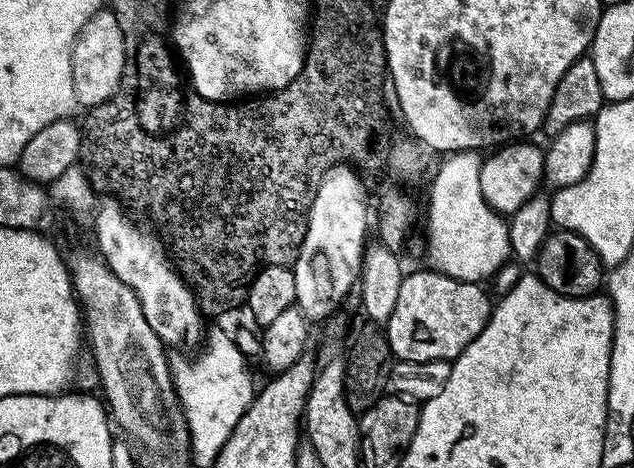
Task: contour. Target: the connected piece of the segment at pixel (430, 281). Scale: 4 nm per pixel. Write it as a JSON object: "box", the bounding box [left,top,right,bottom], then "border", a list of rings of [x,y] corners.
{"box":[386,270,494,361],"border":[[[409,270],[404,276],[402,289],[398,289],[398,305],[394,305],[394,313],[390,313],[386,324],[388,344],[399,361],[451,361],[482,333],[494,303],[488,300],[489,292],[484,292],[480,283],[446,277],[441,271],[423,270]]]}

